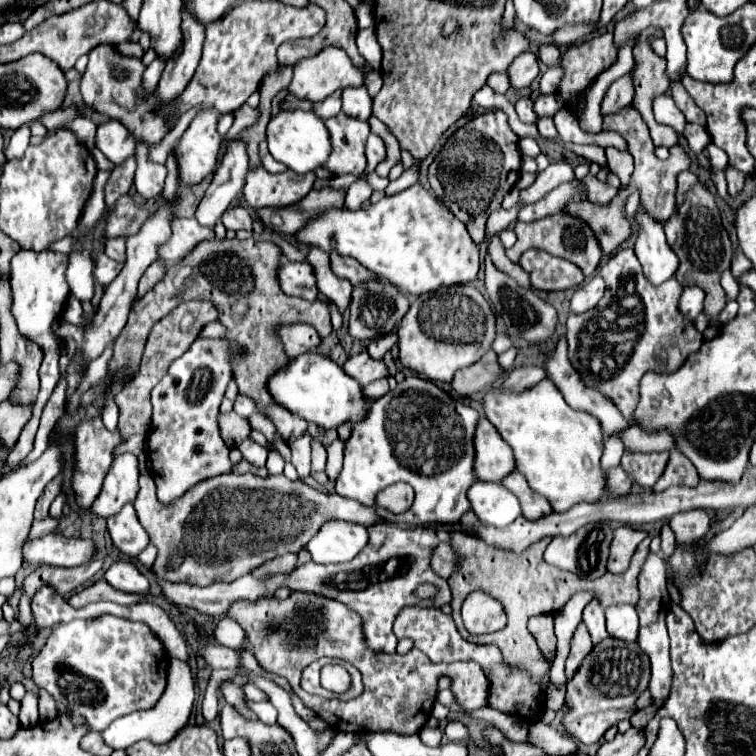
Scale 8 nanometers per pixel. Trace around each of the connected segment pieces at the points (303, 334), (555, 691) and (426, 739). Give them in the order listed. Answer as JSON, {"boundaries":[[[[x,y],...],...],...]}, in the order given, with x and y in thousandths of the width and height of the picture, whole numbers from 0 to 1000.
{"boundaries":[[[[380,430],[369,435],[369,443],[382,475],[390,475],[425,456],[425,446],[411,430]]],[[[750,903],[742,906],[742,909],[731,906],[729,914],[726,914],[726,927],[724,927],[724,933],[726,933],[726,938],[731,938],[734,943],[745,940],[745,933],[747,933],[747,909],[750,909]]],[[[562,962],[562,964],[557,964],[554,975],[557,975],[557,980],[565,988],[581,988],[581,983],[583,983],[583,964],[581,962]]]]}

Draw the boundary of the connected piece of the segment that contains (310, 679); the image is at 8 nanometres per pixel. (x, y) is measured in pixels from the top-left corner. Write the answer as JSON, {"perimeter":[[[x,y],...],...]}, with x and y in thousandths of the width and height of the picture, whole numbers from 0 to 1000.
{"perimeter":[[[443,869],[419,872],[417,877],[411,877],[411,880],[401,888],[398,909],[401,909],[406,917],[411,917],[411,919],[422,919],[422,922],[440,922],[440,919],[443,919],[443,917],[427,911],[425,903],[422,903],[422,888],[425,888],[425,882],[433,880],[433,877],[448,877],[448,872],[443,872]]]}

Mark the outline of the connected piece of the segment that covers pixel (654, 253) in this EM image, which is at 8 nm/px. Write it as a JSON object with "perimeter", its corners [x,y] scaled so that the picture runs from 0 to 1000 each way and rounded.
{"perimeter":[[[851,276],[843,279],[840,295],[845,300],[840,337],[851,351],[851,364],[864,377],[874,377],[893,364],[898,353],[898,340],[893,340],[893,332],[882,324],[877,298],[861,292],[861,287],[856,287]]]}

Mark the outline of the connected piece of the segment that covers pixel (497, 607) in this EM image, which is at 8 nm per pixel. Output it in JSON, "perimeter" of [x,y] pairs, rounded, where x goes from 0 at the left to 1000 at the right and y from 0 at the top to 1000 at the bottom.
{"perimeter":[[[639,782],[623,784],[612,795],[612,827],[620,837],[636,840],[665,832],[671,824],[665,803],[652,790],[644,790]]]}

